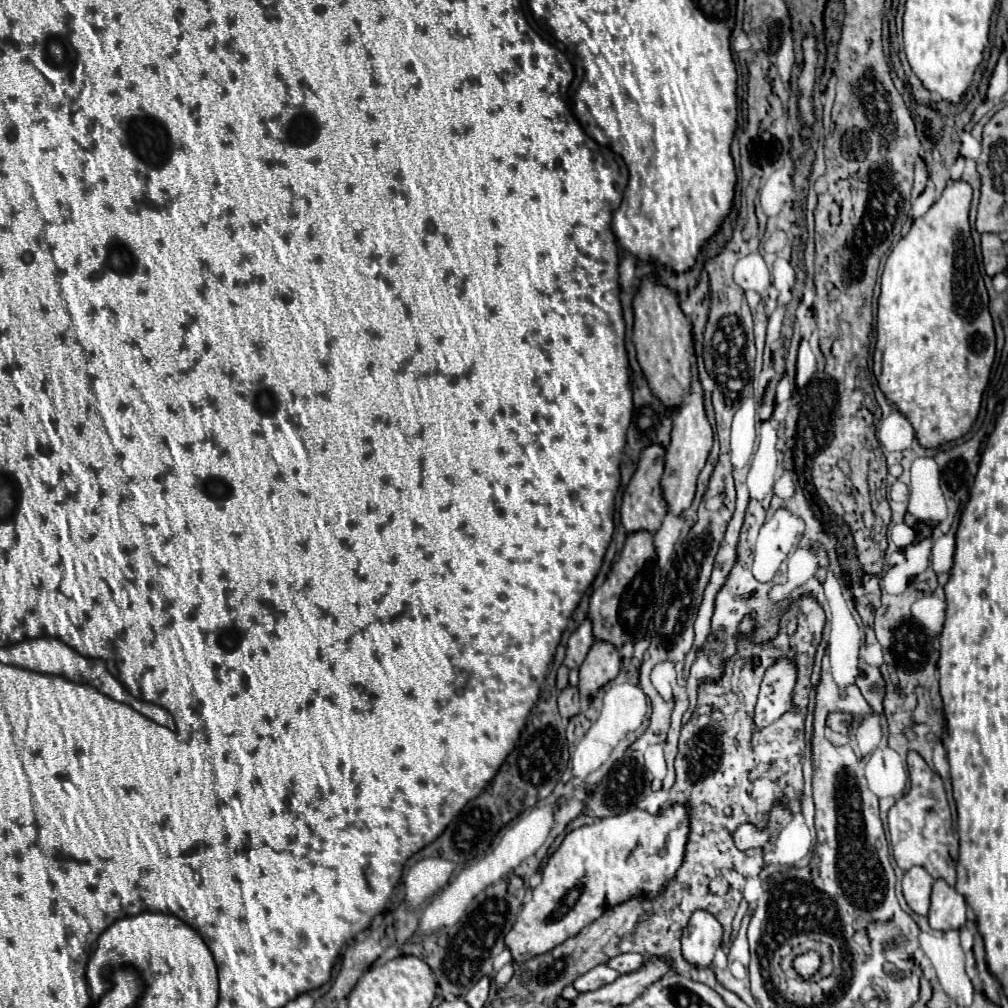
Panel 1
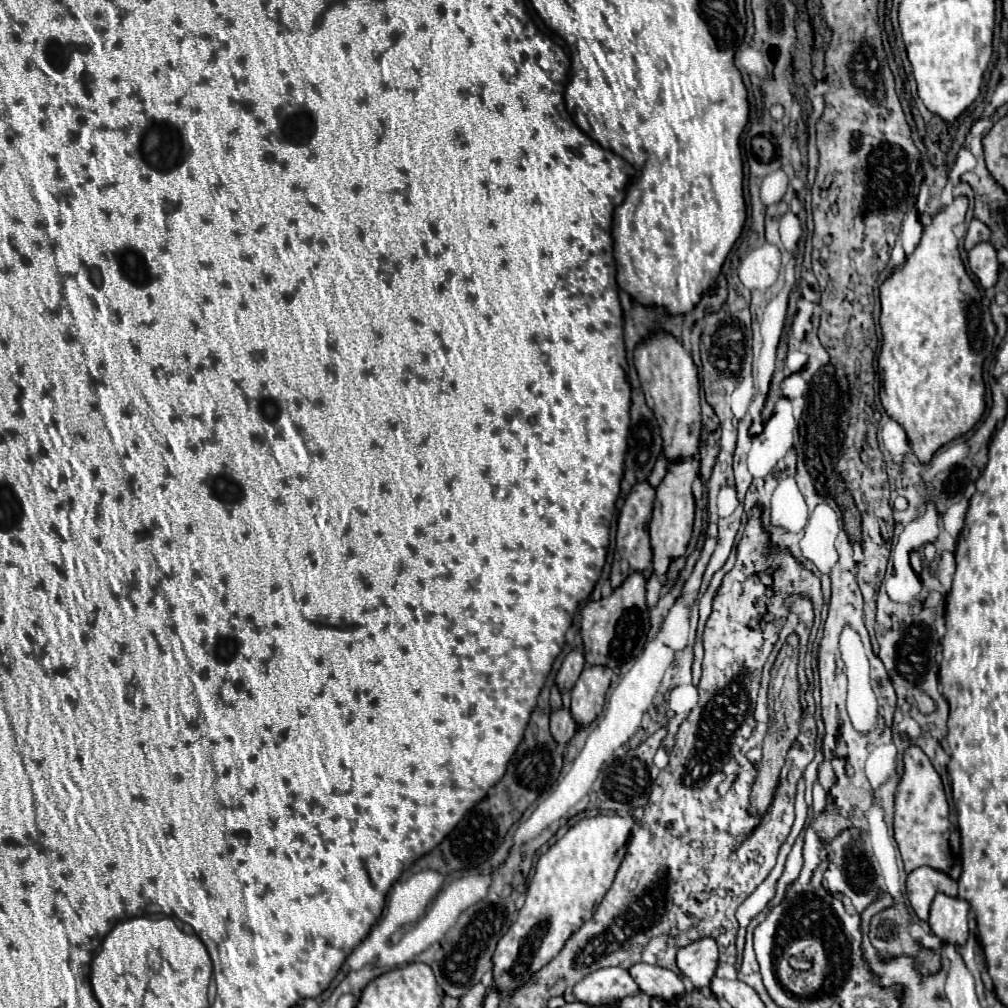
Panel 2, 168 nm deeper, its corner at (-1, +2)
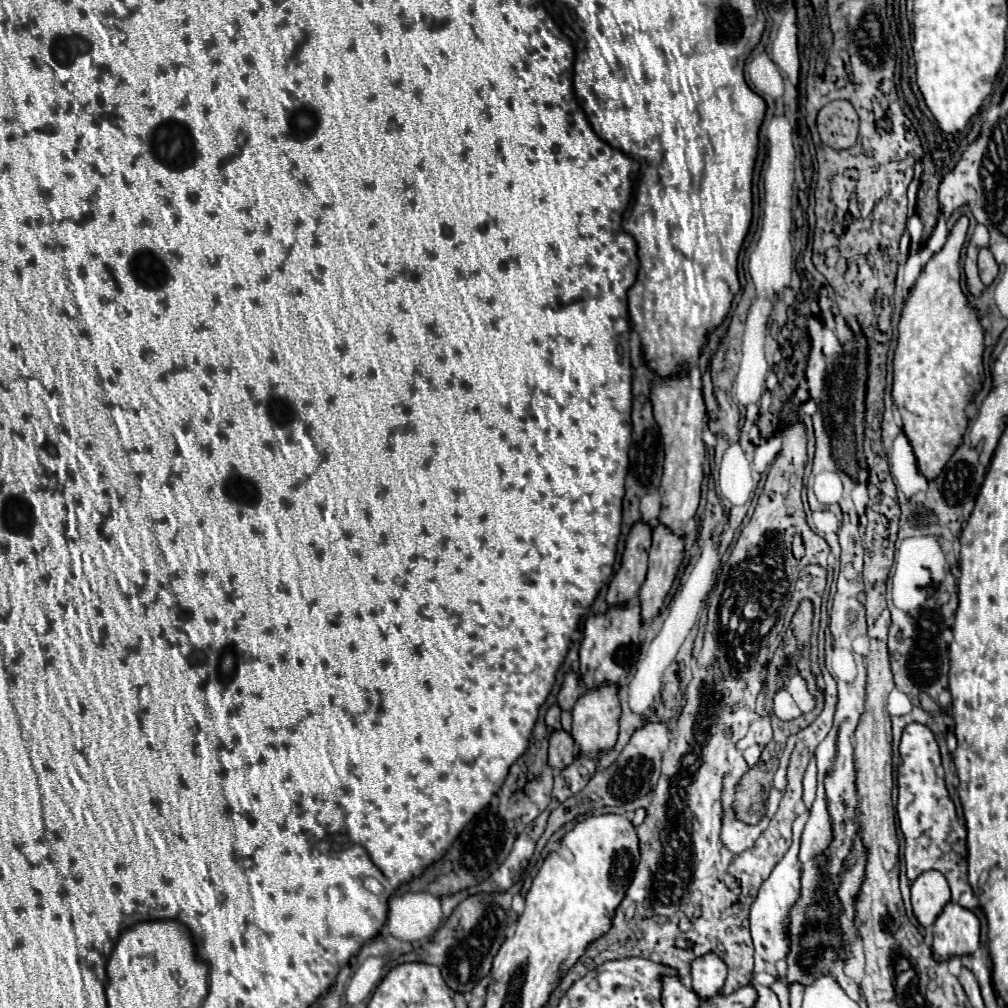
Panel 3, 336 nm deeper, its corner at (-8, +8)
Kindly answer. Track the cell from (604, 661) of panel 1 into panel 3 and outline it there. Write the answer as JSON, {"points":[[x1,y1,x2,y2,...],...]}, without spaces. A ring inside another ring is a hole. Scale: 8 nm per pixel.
{"points":[[604,683,594,689,584,689,580,699,576,701,572,709,572,737,580,745,582,755,598,757,600,753,608,751,618,737,618,719,620,719,620,699,618,699,618,687]]}

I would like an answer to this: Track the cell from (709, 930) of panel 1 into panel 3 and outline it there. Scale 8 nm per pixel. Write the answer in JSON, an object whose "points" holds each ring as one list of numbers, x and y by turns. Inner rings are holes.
{"points":[[706,953,692,961,692,989,700,999,718,995,726,979,726,963,716,953]]}

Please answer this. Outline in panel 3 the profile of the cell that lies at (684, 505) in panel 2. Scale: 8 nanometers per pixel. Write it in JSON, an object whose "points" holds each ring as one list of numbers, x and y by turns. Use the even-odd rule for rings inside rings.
{"points":[[656,525,652,529,648,577,638,595,642,607,642,621,652,619,664,605,664,599,684,559,684,545,686,539,682,535,676,535,668,525]]}

